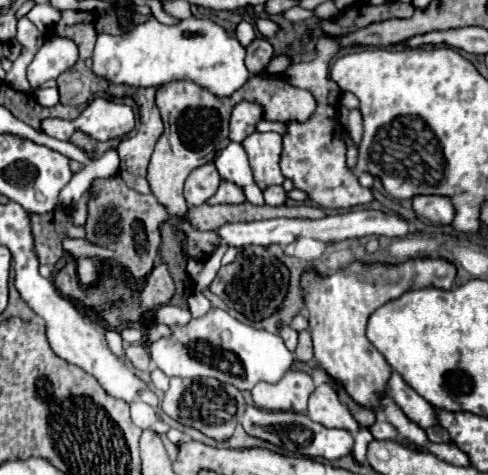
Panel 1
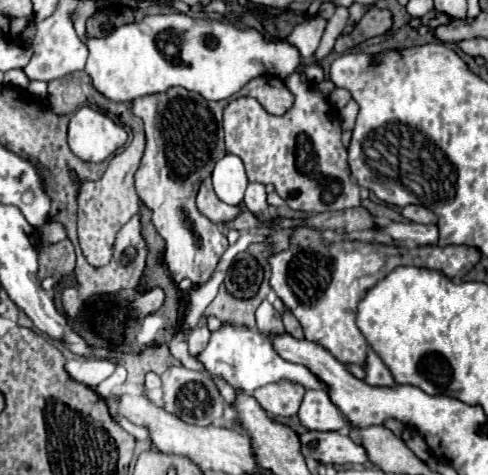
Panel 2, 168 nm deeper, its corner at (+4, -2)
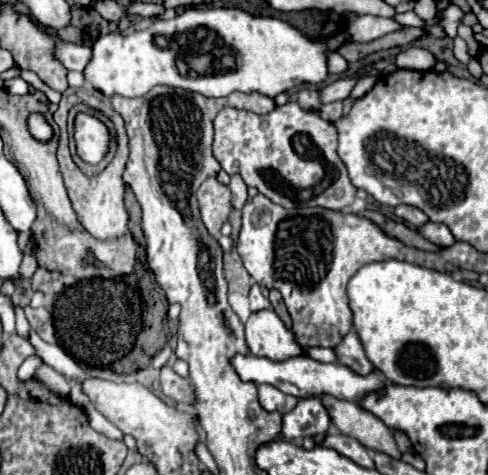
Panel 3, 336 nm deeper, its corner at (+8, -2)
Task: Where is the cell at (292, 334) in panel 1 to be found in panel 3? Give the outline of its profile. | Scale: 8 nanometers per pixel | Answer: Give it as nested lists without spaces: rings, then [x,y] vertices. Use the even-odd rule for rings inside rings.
[[[254,284],[252,290],[250,290],[250,310],[260,312],[260,310],[266,310],[266,308],[270,308],[270,302],[268,302],[268,298],[262,296],[260,286]]]

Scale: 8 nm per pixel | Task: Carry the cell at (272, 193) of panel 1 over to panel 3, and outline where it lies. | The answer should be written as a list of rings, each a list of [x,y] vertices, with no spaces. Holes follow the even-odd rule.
[[[232,176],[230,190],[232,190],[232,206],[236,210],[242,210],[244,204],[248,202],[248,186],[246,186],[246,182],[240,176]]]

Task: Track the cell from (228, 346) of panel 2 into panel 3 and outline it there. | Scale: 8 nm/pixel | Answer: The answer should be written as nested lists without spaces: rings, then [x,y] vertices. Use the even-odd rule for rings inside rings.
[[[234,354],[230,364],[232,364],[232,368],[236,370],[236,374],[240,376],[242,382],[270,384],[270,386],[282,390],[284,394],[292,394],[296,398],[330,394],[330,396],[336,396],[340,400],[356,402],[366,392],[380,390],[386,384],[386,380],[382,380],[378,370],[374,370],[370,376],[358,376],[350,368],[344,368],[342,364],[322,364],[322,362],[312,360],[308,356],[298,356],[298,358],[288,358],[284,362],[274,362],[274,360],[268,360],[268,358],[262,358],[262,356],[254,356],[254,354],[246,354],[246,356],[244,354]]]

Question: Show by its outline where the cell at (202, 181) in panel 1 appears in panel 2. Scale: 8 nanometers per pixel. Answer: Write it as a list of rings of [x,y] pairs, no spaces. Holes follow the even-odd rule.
[[[206,178],[200,186],[200,192],[198,192],[198,198],[196,198],[196,204],[198,204],[198,210],[208,218],[212,220],[216,226],[222,226],[224,220],[234,220],[242,210],[244,206],[230,206],[230,204],[224,204],[216,194],[214,194],[214,188],[212,188],[212,182],[210,178]]]

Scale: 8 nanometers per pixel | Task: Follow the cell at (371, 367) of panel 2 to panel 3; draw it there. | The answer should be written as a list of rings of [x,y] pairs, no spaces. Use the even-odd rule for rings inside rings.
[[[352,330],[340,344],[340,348],[334,348],[336,356],[338,356],[338,364],[348,366],[350,370],[354,370],[360,376],[368,376],[374,372],[374,366],[370,364],[370,360],[366,358],[366,352],[360,344],[360,338],[356,336],[356,332]]]

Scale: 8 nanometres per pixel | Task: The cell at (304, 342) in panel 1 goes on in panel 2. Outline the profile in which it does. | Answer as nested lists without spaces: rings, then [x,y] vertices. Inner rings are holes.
[[[288,308],[284,310],[282,320],[284,320],[284,328],[286,328],[286,332],[290,332],[290,334],[296,336],[296,338],[302,338],[302,336],[304,336],[304,334],[302,334],[302,326],[300,326],[300,322],[296,320],[296,316],[292,316],[292,312],[290,312]]]

